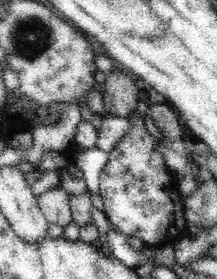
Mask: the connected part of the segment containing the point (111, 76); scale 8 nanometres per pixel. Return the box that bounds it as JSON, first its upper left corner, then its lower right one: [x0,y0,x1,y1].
[99,69,139,117]

